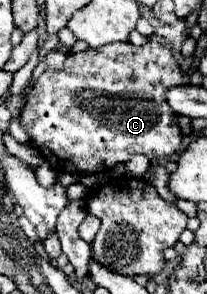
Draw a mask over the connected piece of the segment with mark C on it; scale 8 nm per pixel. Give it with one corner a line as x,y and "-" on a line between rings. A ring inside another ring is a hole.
148,40
144,46
134,46
130,42
114,42
110,46
102,46
102,48
88,48
86,52
78,52
78,54
68,54
64,68
62,70
46,70
34,84
34,90
22,110
20,116
20,124
26,128
26,132
32,136
32,146
52,164
52,168
58,174
70,172
70,174
98,174
98,172
106,172
110,168
114,168
114,164
118,162
126,162
130,156
134,154
144,154
150,160
158,160
158,158
166,158
172,156
180,150
182,146
182,132
178,128
178,114
174,114
174,110
170,110
168,102
166,102
166,90
174,88
174,86
188,86
190,84
190,76
186,72
182,72
180,64
176,62
174,54
170,52
170,48
166,48
164,44
160,44
158,40
-
124,90
132,90
130,96
124,94

